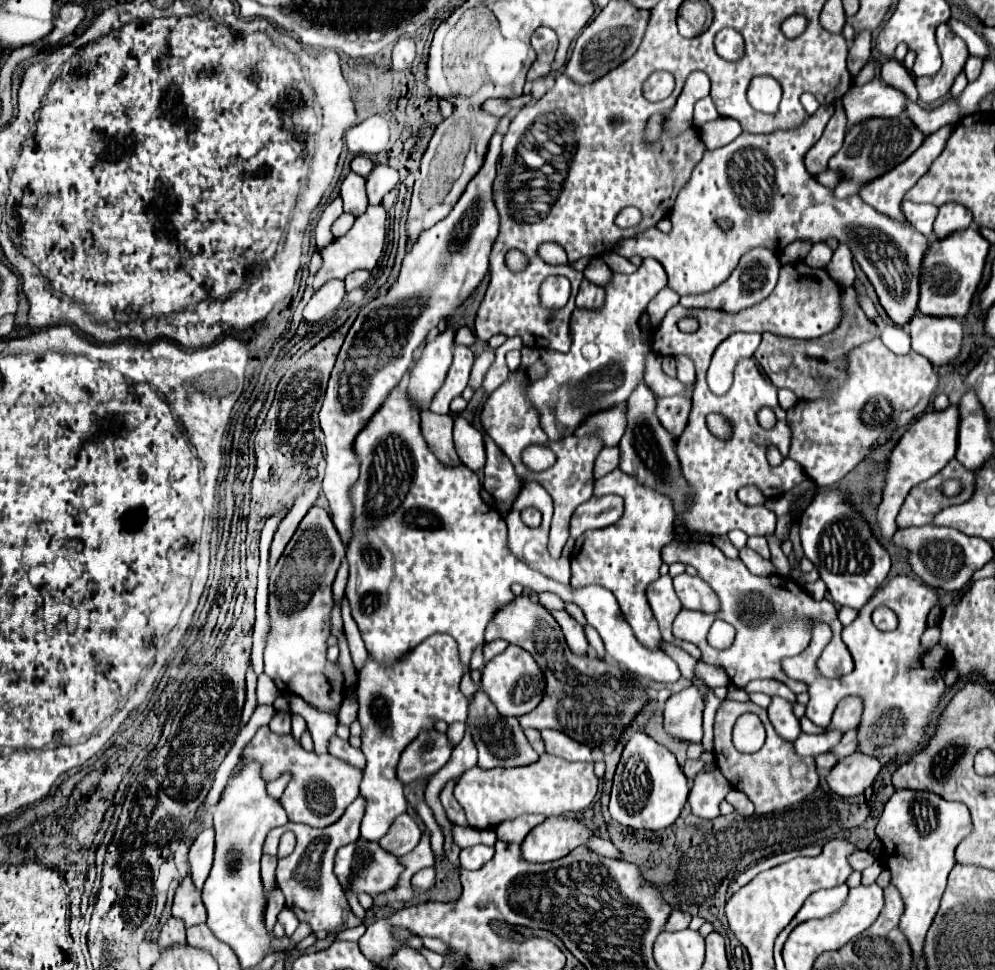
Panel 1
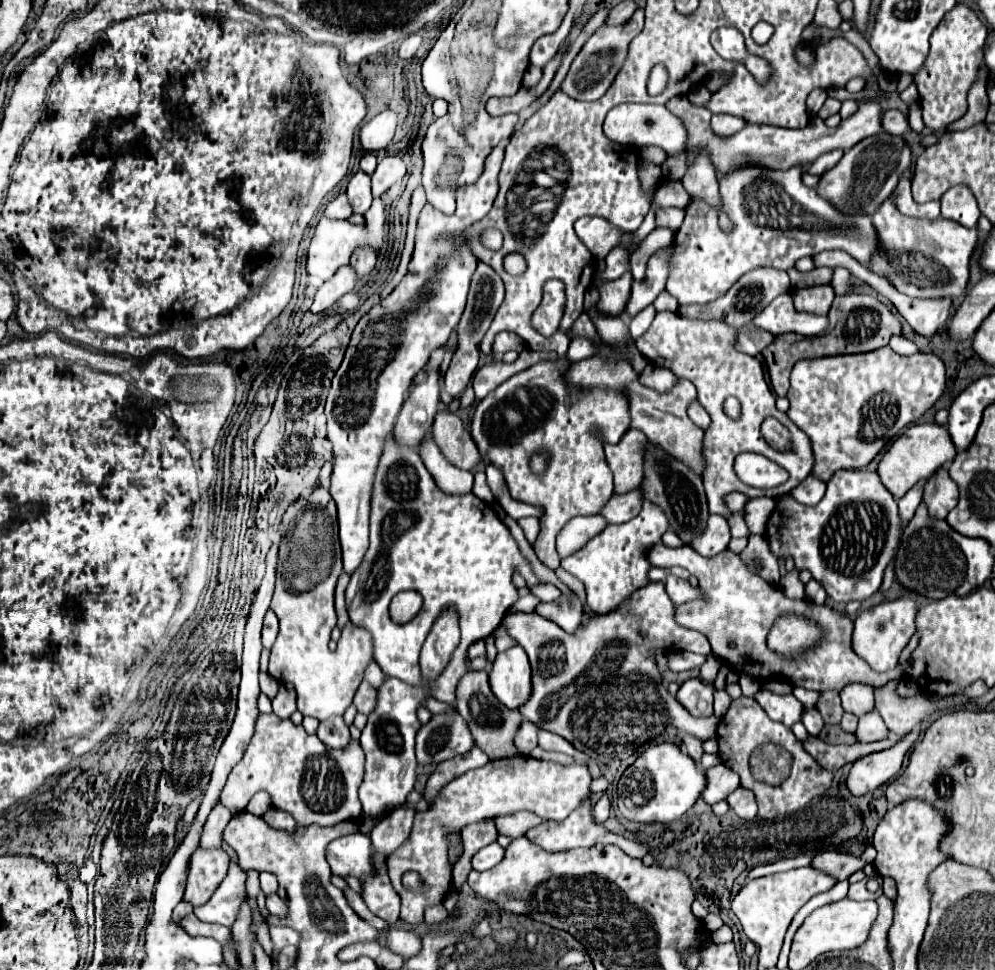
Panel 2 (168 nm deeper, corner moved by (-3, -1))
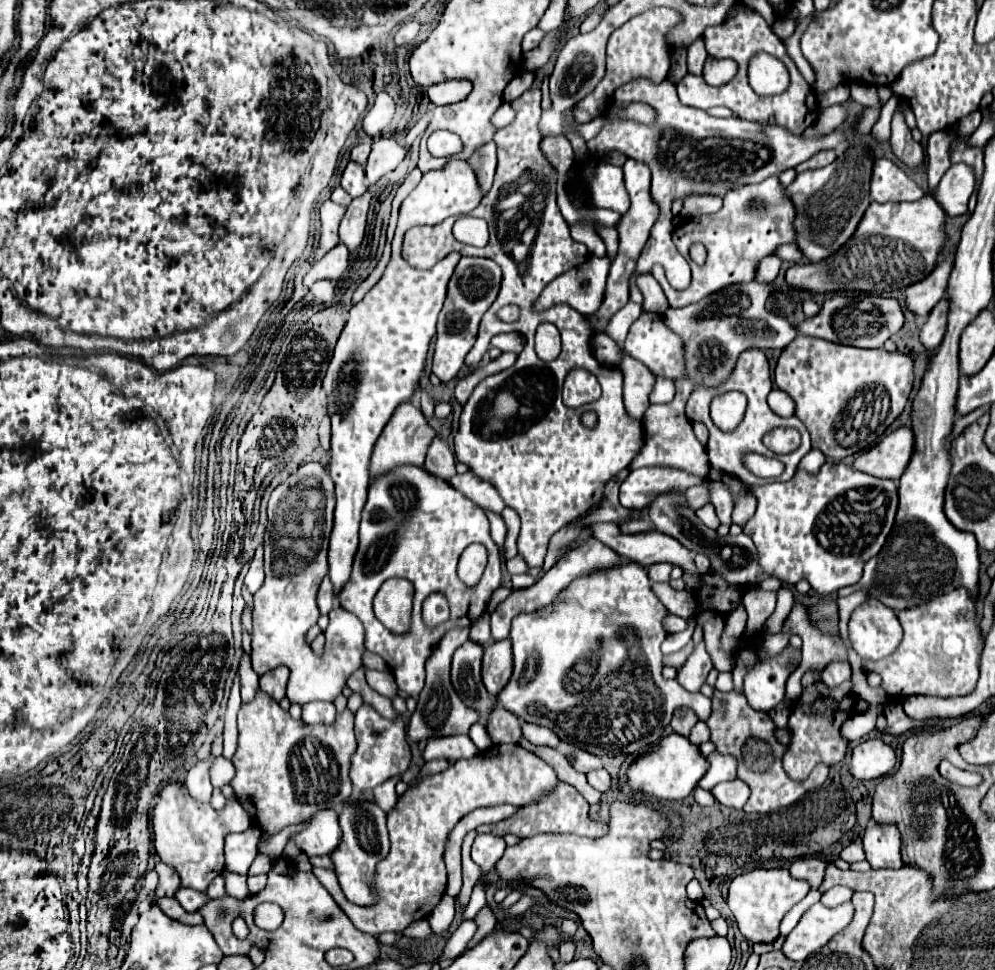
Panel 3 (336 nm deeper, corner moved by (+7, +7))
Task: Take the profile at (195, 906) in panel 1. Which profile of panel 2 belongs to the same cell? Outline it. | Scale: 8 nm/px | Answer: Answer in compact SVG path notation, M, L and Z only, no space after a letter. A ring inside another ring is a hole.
M201 848L193 852L189 858L189 870L187 870L187 888L183 900L191 902L193 906L205 904L219 882L227 876L229 868L229 856L221 848Z

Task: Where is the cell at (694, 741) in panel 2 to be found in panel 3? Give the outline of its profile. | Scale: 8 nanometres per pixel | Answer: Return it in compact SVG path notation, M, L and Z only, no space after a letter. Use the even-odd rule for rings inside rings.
M685 708L677 710L677 712L673 714L673 720L671 720L673 732L677 732L677 734L681 734L681 736L685 736L685 738L689 738L689 732L691 732L691 728L693 728L695 724L697 724L697 716L695 716L691 710L685 710Z

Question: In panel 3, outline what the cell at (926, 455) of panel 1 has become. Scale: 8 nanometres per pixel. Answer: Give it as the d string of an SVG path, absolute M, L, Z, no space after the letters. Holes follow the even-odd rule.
M901 426L887 434L877 446L857 456L853 468L877 478L899 480L915 450L915 434L909 426Z

